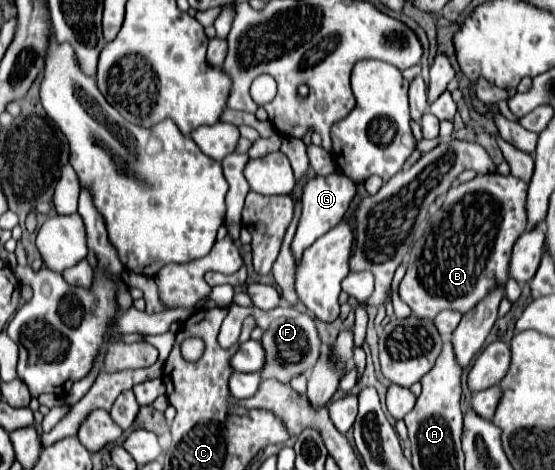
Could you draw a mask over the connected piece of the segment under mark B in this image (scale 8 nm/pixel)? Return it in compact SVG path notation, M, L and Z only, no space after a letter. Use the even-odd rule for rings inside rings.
M477 174L465 184L453 184L443 206L429 218L423 236L415 242L405 278L399 286L401 300L419 318L433 320L441 310L467 312L497 286L509 280L511 248L525 230L527 184L515 176Z

